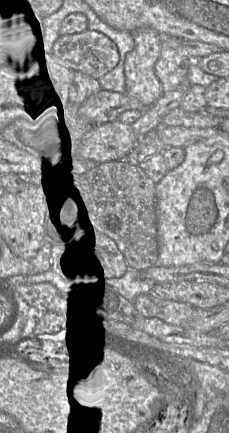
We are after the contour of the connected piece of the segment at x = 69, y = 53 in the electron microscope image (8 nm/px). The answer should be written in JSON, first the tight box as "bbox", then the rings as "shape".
{"bbox":[52,30,119,80],"shape":[[[86,30],[59,38],[52,56],[72,73],[82,73],[95,80],[114,69],[119,63],[119,51],[105,35]]]}

